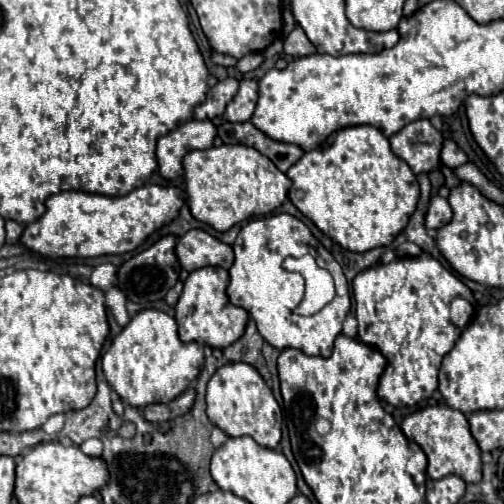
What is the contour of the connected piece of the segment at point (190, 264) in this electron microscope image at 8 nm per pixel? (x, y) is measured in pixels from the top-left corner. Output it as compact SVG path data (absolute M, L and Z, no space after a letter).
M191 229L183 237L179 237L175 253L185 271L195 271L201 267L229 269L235 259L231 245L221 243L201 229Z

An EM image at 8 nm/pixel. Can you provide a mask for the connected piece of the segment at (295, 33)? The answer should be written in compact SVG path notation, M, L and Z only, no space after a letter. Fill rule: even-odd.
M295 27L283 41L283 51L291 57L305 57L305 55L313 55L315 47L311 45L311 41L307 39L307 35L303 33L301 27Z

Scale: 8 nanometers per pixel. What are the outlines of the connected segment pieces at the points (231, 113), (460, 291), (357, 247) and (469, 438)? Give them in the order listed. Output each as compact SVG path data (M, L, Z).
M243 79L237 95L227 105L227 119L229 121L249 121L257 103L257 81L255 79Z
M421 255L417 259L397 259L389 265L371 267L361 271L353 279L353 295L355 295L355 317L359 321L359 339L377 349L387 357L389 367L385 369L379 381L379 397L395 407L401 405L417 405L423 399L429 399L437 389L437 373L441 367L441 359L453 349L455 341L461 337L463 327L475 315L473 295L465 283L461 283L451 271L447 271L439 261L429 255Z
M371 125L339 129L327 141L327 147L307 151L287 171L293 183L289 199L343 249L365 253L391 245L417 209L421 195L417 177L403 159L391 153L389 139Z
M447 405L425 407L425 409L409 415L403 421L401 429L411 441L421 445L421 449L425 451L425 455L429 459L427 475L431 479L441 479L443 475L459 475L465 483L481 481L481 449L475 443L471 431L469 431L469 421L461 411L451 409Z

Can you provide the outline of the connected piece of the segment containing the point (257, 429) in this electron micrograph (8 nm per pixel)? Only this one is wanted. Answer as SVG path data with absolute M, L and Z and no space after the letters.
M229 363L215 371L207 385L207 415L229 437L249 435L267 449L275 449L281 441L281 407L259 371L249 363Z

